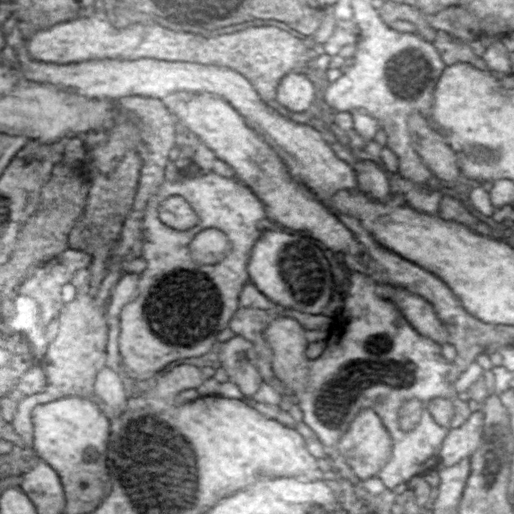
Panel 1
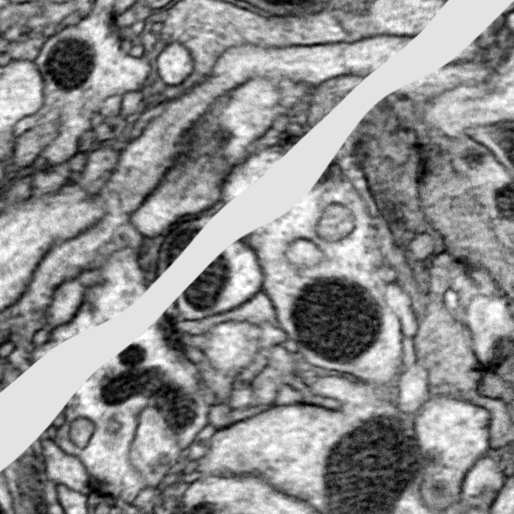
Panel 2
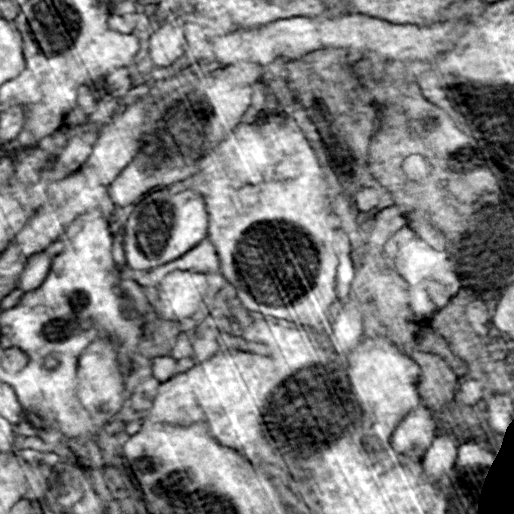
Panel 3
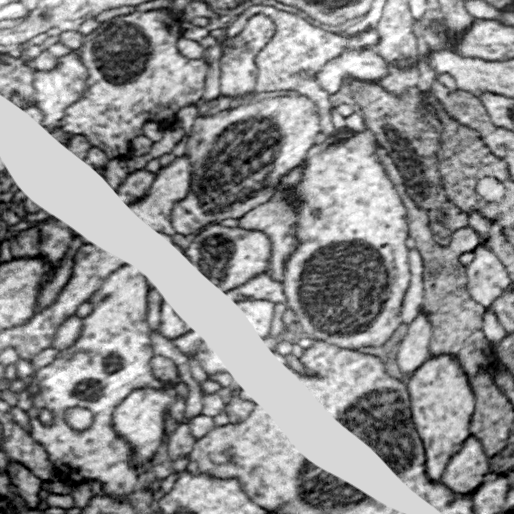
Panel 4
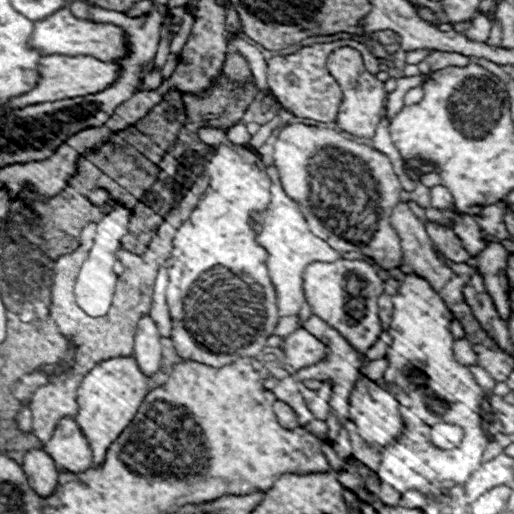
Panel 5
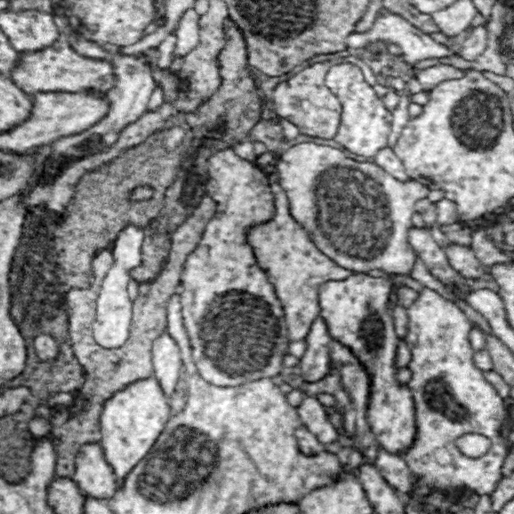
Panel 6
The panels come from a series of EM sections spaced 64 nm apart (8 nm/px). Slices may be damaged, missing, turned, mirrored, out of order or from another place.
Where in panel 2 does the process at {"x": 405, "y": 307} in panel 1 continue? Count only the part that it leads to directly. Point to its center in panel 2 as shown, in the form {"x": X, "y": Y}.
{"x": 67, "y": 297}

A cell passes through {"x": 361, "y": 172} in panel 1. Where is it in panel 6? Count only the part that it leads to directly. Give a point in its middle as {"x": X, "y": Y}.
{"x": 463, "y": 258}

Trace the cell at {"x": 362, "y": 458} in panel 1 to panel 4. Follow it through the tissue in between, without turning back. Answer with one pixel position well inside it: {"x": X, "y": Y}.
{"x": 138, "y": 421}

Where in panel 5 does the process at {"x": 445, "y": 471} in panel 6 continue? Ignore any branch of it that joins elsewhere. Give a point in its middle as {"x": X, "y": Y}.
{"x": 442, "y": 391}

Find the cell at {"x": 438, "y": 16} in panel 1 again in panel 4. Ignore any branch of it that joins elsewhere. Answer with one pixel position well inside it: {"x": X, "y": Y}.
{"x": 66, "y": 10}

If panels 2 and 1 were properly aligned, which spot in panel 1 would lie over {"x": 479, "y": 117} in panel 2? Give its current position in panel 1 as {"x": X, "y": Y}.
{"x": 24, "y": 119}

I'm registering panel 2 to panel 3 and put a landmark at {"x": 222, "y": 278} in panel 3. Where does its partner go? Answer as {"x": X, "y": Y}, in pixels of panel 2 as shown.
{"x": 281, "y": 332}

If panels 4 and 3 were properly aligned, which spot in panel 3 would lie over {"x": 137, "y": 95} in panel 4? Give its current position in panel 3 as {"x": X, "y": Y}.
{"x": 70, "y": 69}

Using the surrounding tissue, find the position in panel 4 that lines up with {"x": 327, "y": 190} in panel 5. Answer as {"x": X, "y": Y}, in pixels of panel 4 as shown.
{"x": 256, "y": 160}

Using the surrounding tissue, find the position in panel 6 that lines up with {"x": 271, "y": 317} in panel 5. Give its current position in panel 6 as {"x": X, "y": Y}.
{"x": 288, "y": 339}

